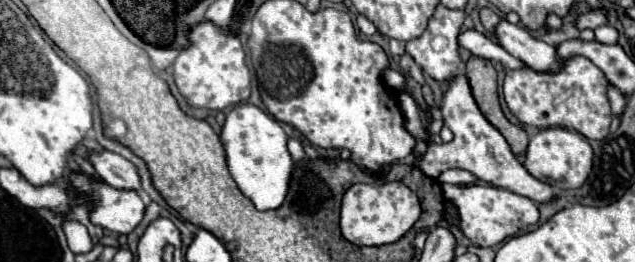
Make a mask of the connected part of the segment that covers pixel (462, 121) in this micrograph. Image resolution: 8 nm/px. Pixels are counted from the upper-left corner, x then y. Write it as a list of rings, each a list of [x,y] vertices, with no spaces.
[[[457,76],[455,80],[451,80],[451,88],[447,90],[445,94],[445,100],[443,100],[443,122],[445,126],[453,132],[453,140],[447,142],[447,144],[435,144],[429,140],[427,132],[415,128],[415,116],[413,116],[413,102],[411,102],[411,96],[407,92],[401,92],[399,96],[399,108],[401,108],[401,114],[405,118],[405,128],[407,132],[413,136],[413,138],[419,138],[419,140],[425,140],[427,142],[427,152],[423,154],[423,158],[417,162],[419,170],[437,180],[441,172],[445,170],[451,170],[451,168],[461,168],[461,170],[469,170],[473,172],[477,178],[481,178],[483,182],[487,184],[493,184],[497,188],[505,188],[505,190],[511,190],[519,196],[525,196],[525,198],[531,198],[533,202],[539,202],[539,204],[545,204],[549,200],[553,200],[555,192],[549,184],[533,178],[525,166],[513,156],[507,140],[501,136],[501,132],[491,126],[487,122],[487,118],[481,114],[479,106],[475,104],[473,96],[471,96],[471,86],[467,84],[467,78],[465,76]]]

